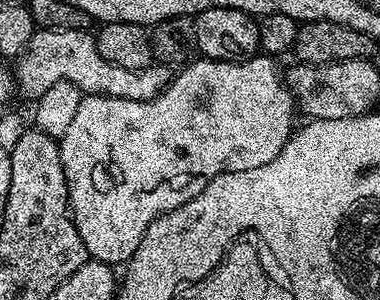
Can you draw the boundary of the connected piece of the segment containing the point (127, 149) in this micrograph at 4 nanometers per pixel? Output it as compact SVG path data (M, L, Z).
M201 56L180 67L179 72L170 77L168 86L149 102L106 98L103 94L82 97L75 117L71 119L65 135L60 138L59 145L69 193L69 212L73 216L73 223L79 232L79 240L83 240L92 261L105 262L114 268L128 263L135 248L139 248L139 240L143 240L147 228L156 218L161 217L162 214L170 214L175 208L187 204L195 196L199 196L199 192L215 176L227 172L243 172L247 168L259 168L259 164L268 164L269 161L275 160L275 156L279 156L279 152L283 152L290 134L295 129L295 121L293 122L295 99L283 77L283 70L280 70L273 62L276 61L269 56L254 56L246 62L217 62L214 58Z

